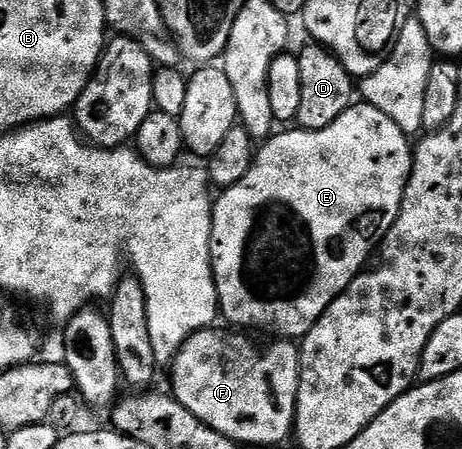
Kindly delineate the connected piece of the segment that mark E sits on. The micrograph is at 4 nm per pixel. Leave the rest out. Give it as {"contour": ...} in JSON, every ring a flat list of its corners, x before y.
{"contour":[[365,103,351,105,348,111,344,111,344,115,340,115,340,119,336,119,336,123,323,129,301,127,291,129,294,129,291,133,275,132,255,152,248,175,244,175,244,179,240,179,240,183,223,189,217,194,212,205,214,218,210,232,210,262,214,272,221,316,227,317,234,324,231,326,237,327,239,330,263,329,266,333,275,333,273,336,278,339,305,337,308,331,312,331,312,327,318,322,320,315,324,315,324,311,328,311,330,304,358,278,359,273,367,268,366,260,373,253,375,256,382,240,388,235,392,223,396,223,396,219,400,215,404,191,414,166,414,149,411,138,404,131,400,131,400,127,396,127,396,123,392,123,392,119,388,119,388,115,384,115,384,111,376,111,376,107]]}

